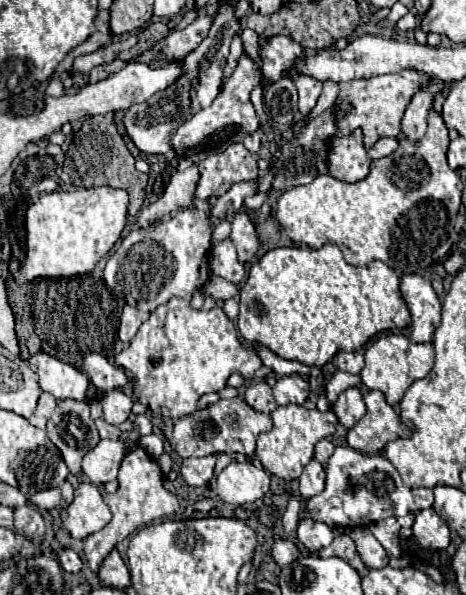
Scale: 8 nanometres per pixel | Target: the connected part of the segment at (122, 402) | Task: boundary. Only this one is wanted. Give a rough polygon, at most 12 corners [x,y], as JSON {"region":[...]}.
{"region":[[122,390],[101,399],[104,420],[122,424],[132,412],[132,400]]}

